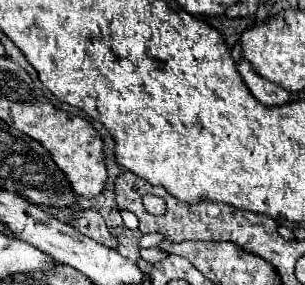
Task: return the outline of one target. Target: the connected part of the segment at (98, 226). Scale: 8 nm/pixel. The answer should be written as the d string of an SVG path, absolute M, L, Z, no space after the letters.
M92 209L82 211L80 217L76 217L72 221L72 225L78 231L82 231L84 235L88 235L90 239L94 239L106 247L116 247L116 239L110 235L110 231L108 231L108 227L106 227L106 223L98 211L92 211Z

